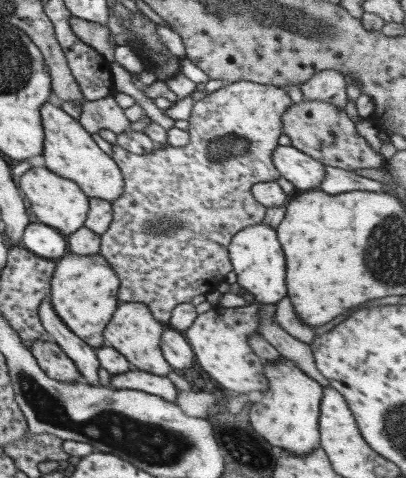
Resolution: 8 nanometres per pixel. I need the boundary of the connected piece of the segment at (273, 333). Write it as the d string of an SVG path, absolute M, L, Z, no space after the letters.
M259 304L259 335L272 345L281 356L295 363L295 367L301 369L307 376L311 376L321 387L329 387L328 381L317 372L313 361L312 351L308 344L301 343L296 338L288 335L279 324L271 321L275 307L273 304Z

